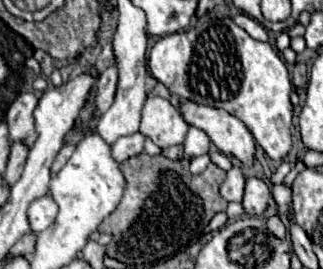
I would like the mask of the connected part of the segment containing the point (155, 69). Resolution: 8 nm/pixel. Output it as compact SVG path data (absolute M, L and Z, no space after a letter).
M210 17L188 31L160 37L150 51L148 65L152 75L180 99L214 105L238 117L274 161L288 155L292 81L286 63L270 43L252 39L230 17Z

